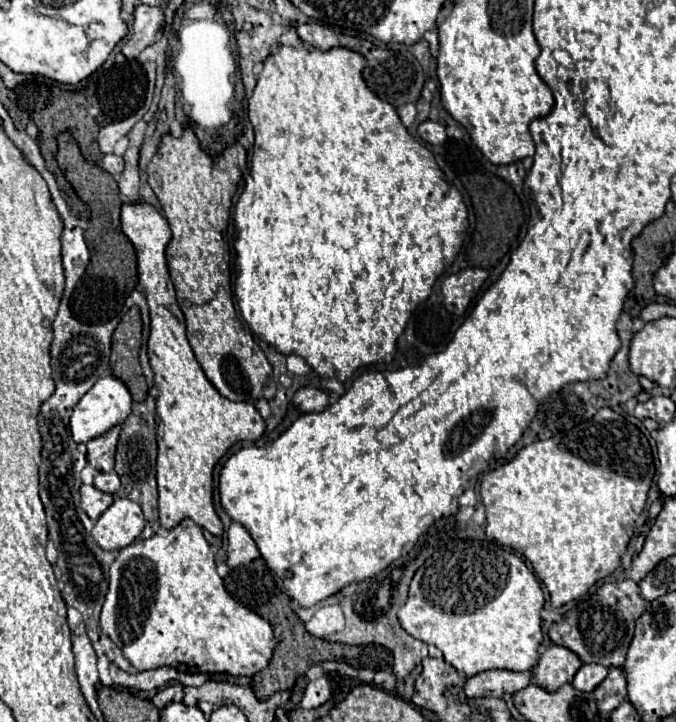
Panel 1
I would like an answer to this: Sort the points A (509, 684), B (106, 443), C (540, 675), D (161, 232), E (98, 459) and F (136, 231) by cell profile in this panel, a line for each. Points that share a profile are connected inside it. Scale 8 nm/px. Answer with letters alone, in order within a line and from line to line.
A
B E
C
D F

